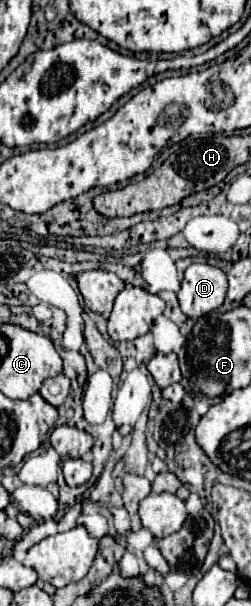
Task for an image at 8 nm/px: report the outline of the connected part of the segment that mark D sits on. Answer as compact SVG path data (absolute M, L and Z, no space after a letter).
M191 263L185 271L181 291L177 293L181 311L187 317L203 317L219 309L227 293L227 275L213 265Z

